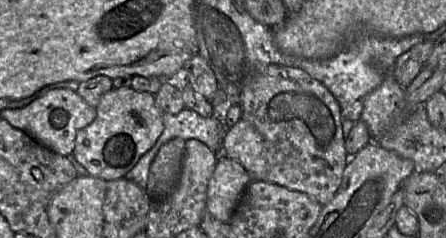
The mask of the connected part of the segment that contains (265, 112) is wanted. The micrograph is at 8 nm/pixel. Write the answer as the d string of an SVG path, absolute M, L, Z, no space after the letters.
M270 64L248 77L240 89L239 104L242 118L256 128L264 144L262 173L251 174L251 181L268 181L306 193L322 206L329 203L342 183L350 156L345 149L342 108L328 88L300 68Z

